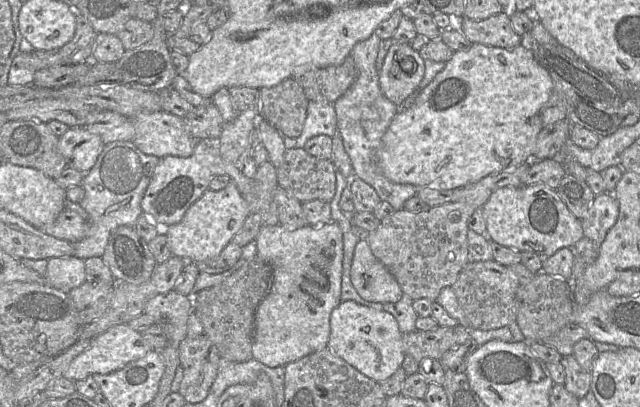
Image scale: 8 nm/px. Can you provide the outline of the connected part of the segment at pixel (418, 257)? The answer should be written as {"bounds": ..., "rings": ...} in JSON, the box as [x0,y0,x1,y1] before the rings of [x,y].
{"bounds":[361,161,532,302],"rings":[[[525,161],[519,166],[492,173],[473,184],[461,187],[461,189],[464,189],[464,194],[457,201],[430,207],[428,210],[421,212],[404,209],[395,210],[394,213],[380,220],[375,230],[368,232],[366,237],[361,239],[367,241],[374,256],[396,278],[404,294],[409,295],[414,300],[427,298],[435,302],[440,291],[447,286],[452,286],[462,269],[469,262],[467,233],[469,230],[468,220],[471,215],[477,208],[486,203],[494,191],[507,186],[528,186],[523,185],[523,182],[532,163],[532,161]]]}

